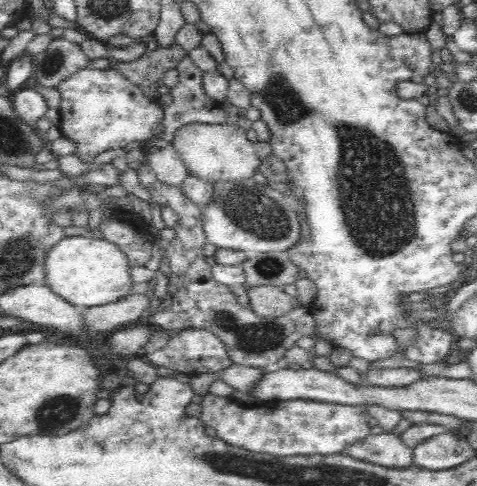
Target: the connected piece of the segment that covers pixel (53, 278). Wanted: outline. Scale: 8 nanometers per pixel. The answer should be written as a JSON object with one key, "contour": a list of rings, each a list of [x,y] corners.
{"contour":[[[69,236],[60,239],[47,252],[43,284],[56,296],[81,310],[99,307],[128,296],[134,284],[127,256],[111,241]]]}

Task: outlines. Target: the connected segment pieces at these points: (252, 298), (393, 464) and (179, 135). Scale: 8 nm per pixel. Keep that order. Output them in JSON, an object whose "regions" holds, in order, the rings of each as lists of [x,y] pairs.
{"regions":[[[[258,286],[249,288],[247,293],[249,308],[255,316],[261,316],[264,319],[284,316],[296,307],[296,300],[281,287]]],[[[391,433],[370,434],[345,449],[343,455],[388,469],[404,469],[413,465],[413,448],[406,446],[400,436]]],[[[214,122],[212,124],[186,124],[176,132],[172,142],[174,150],[184,161],[186,170],[192,176],[201,178],[212,184],[227,180],[238,182],[238,180],[250,180],[259,172],[262,162],[252,145],[253,142],[246,137],[244,129],[237,124]]]]}

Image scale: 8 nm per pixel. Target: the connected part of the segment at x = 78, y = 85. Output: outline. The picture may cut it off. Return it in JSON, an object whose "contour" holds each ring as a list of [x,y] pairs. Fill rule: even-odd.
{"contour":[[[113,65],[107,69],[83,68],[60,82],[60,134],[76,142],[74,155],[91,163],[108,149],[161,138],[164,109],[155,96],[129,81]]]}

